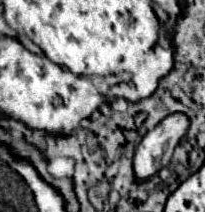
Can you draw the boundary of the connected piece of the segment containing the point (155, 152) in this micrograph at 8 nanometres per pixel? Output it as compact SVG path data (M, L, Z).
M175 112L163 118L153 130L149 130L143 136L133 158L137 180L147 180L149 176L153 176L153 172L169 164L171 154L179 140L187 134L187 128L189 128L187 114Z

